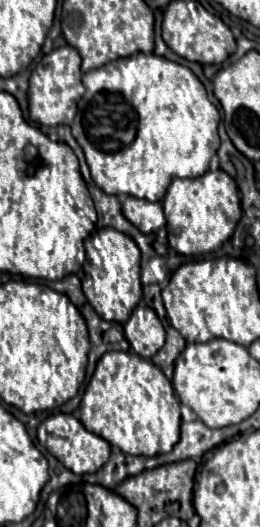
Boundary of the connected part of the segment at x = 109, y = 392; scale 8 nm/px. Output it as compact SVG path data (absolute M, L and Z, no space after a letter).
M108 351L100 357L80 403L82 425L128 455L154 457L180 441L180 401L166 375L132 351Z

